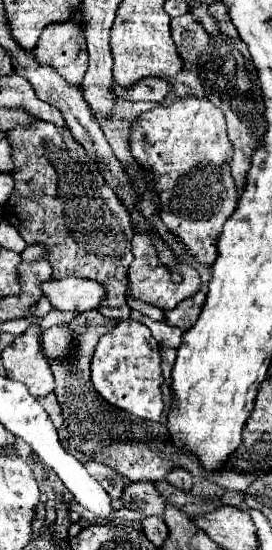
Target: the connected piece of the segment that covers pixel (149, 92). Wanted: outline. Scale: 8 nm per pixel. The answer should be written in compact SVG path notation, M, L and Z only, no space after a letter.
M142 78L142 82L136 82L136 86L130 86L130 90L122 90L122 86L116 86L112 82L114 94L124 100L148 100L148 102L164 102L164 98L172 92L172 86L164 78Z

